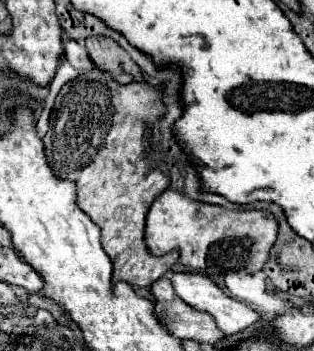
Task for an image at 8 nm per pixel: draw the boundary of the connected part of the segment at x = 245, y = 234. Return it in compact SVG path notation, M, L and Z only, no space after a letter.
M166 189L152 203L144 231L146 249L154 257L178 251L182 265L204 275L226 275L228 271L258 273L268 259L274 239L276 219L268 211L228 211L218 205L192 201L172 189Z

